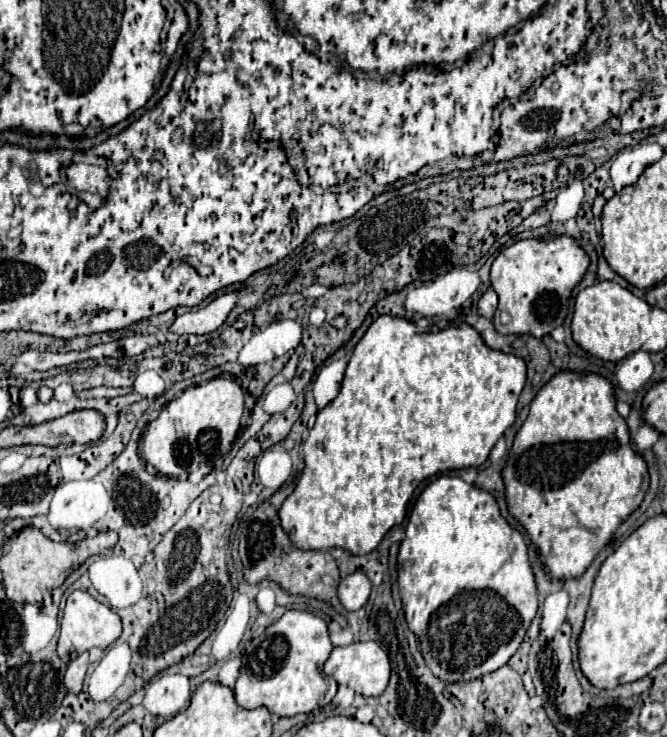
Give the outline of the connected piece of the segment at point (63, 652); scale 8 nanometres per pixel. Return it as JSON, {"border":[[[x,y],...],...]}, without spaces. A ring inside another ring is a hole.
{"border":[[[74,590],[68,600],[66,600],[66,608],[62,614],[62,622],[60,622],[60,638],[58,638],[58,656],[64,662],[70,662],[74,658],[78,658],[78,654],[90,650],[92,646],[104,650],[108,648],[112,642],[118,640],[122,632],[122,622],[120,616],[110,610],[108,606],[104,606],[102,602],[94,600],[88,592],[84,590]]]}

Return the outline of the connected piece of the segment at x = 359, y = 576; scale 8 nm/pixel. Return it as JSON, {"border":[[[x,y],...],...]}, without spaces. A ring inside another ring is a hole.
{"border":[[[354,572],[340,580],[338,600],[344,606],[344,610],[348,610],[348,612],[360,610],[370,596],[370,588],[372,588],[372,584],[370,584],[368,576],[364,572]]]}

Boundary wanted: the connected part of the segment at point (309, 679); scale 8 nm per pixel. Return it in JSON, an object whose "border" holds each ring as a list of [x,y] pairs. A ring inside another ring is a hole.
{"border":[[[288,610],[264,630],[258,646],[250,642],[244,648],[242,668],[234,688],[236,702],[242,708],[266,706],[276,716],[296,716],[308,714],[314,708],[324,708],[338,688],[336,680],[328,678],[322,670],[330,650],[328,626],[322,618],[302,610]]]}

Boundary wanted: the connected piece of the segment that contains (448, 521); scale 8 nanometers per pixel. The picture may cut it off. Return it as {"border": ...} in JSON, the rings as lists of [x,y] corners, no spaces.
{"border":[[[440,476],[434,482],[430,482],[424,488],[424,492],[418,496],[418,500],[410,512],[410,520],[406,526],[406,538],[402,540],[400,550],[398,550],[398,588],[400,588],[400,598],[404,604],[404,616],[406,616],[408,628],[418,638],[418,648],[422,652],[422,658],[424,658],[426,666],[432,670],[432,674],[446,684],[454,684],[454,682],[462,682],[462,680],[474,680],[474,678],[480,678],[480,676],[490,674],[490,672],[498,670],[500,666],[504,666],[514,656],[518,646],[522,644],[526,630],[528,630],[528,626],[530,626],[530,622],[538,610],[536,582],[534,582],[534,574],[532,574],[532,568],[528,562],[528,548],[526,548],[522,534],[518,530],[514,530],[500,516],[496,498],[490,492],[484,492],[472,484],[466,484],[458,476]]]}

